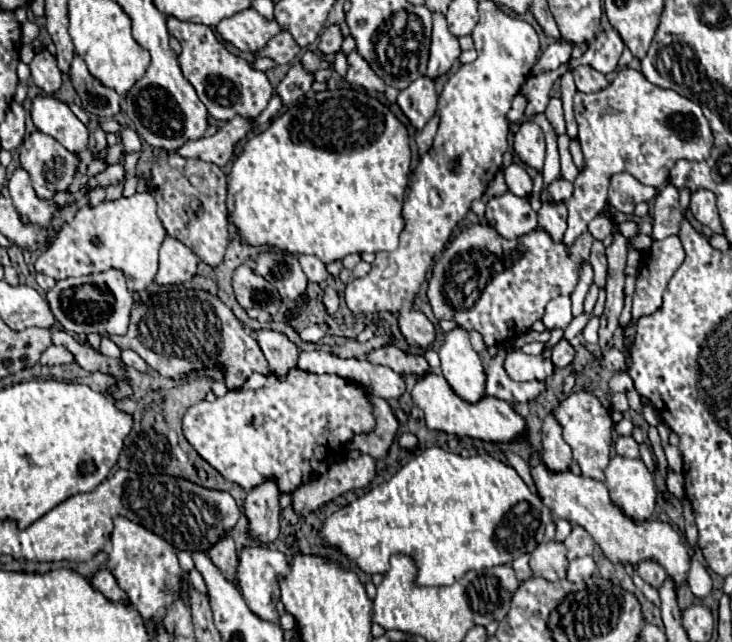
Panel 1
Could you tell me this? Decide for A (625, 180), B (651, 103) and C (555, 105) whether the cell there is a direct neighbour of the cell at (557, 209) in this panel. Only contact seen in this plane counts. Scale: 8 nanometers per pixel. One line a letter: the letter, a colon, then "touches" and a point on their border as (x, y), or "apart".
A: apart
B: touches (566, 220)
C: apart

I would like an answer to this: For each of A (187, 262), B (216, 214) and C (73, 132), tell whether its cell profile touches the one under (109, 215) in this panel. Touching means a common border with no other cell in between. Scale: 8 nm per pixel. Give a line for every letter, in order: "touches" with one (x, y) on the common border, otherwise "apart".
A: touches (158, 257)
B: touches (157, 211)
C: apart

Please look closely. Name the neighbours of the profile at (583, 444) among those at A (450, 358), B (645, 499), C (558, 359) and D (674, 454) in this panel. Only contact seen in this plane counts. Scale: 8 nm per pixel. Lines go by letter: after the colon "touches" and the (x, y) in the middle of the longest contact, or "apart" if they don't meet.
A: apart
B: touches (605, 469)
C: apart
D: apart

